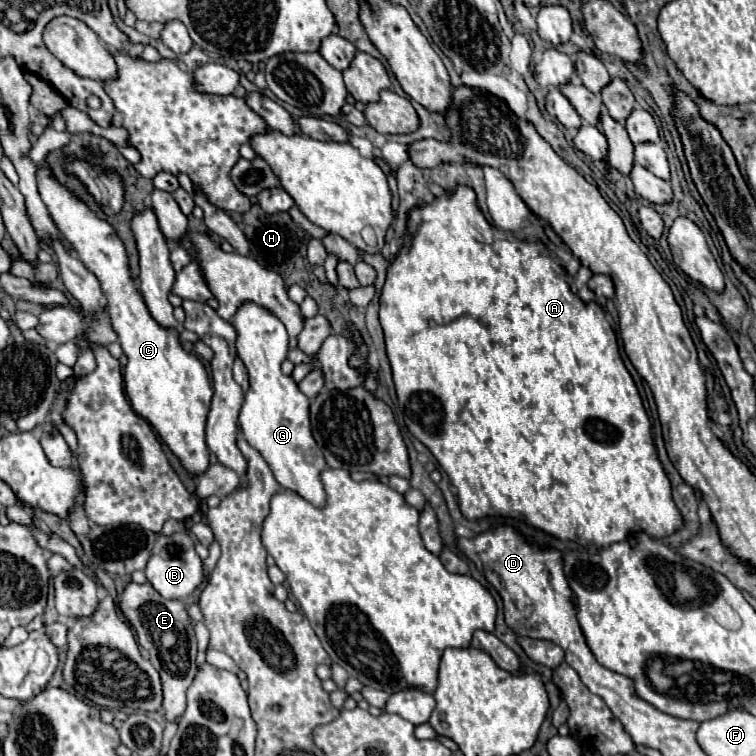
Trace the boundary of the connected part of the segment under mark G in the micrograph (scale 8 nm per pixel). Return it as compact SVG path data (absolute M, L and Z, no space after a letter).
M243 302L231 318L237 330L235 348L249 372L249 390L239 414L239 426L245 440L261 452L275 480L293 492L299 492L315 506L325 504L325 490L319 474L327 468L325 458L315 444L309 428L309 400L303 396L291 376L281 372L281 364L289 352L289 336L285 324L267 308L255 302Z

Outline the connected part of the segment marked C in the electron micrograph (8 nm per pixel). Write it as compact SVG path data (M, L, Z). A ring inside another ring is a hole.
M47 164L37 168L37 186L41 200L45 202L61 236L69 242L85 268L95 274L101 284L101 290L107 298L105 308L111 326L117 332L119 344L127 356L125 390L133 410L155 428L155 432L181 460L189 474L203 474L209 468L205 422L213 396L209 374L203 362L183 348L179 332L175 328L163 328L153 320L141 292L131 278L123 240L117 236L111 224L101 220L85 202L81 202L67 186L63 186L53 176L53 170Z

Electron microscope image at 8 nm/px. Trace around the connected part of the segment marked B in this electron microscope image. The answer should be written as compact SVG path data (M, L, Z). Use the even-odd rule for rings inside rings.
M175 532L171 536L157 534L153 550L151 550L151 560L145 566L145 576L163 598L187 600L191 592L203 582L203 566L195 552L191 536L187 532Z

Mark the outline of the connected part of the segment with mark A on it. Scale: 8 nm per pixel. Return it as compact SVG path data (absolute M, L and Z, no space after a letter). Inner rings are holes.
M459 186L455 188L453 192L447 192L445 196L437 196L431 204L423 204L415 210L409 212L409 218L407 218L407 226L409 222L417 222L421 220L421 224L417 226L417 232L413 234L411 238L411 244L403 250L397 252L397 256L393 258L393 262L389 264L387 268L387 280L383 284L383 290L381 290L381 298L379 298L379 320L381 320L381 326L383 326L383 332L385 332L385 346L387 346L387 358L391 362L391 370L393 370L393 382L395 382L395 390L397 390L397 400L399 404L403 406L405 410L405 424L409 428L409 432L419 440L423 442L431 454L437 458L437 462L441 464L441 468L447 472L451 484L455 486L457 490L457 496L459 496L459 506L461 506L461 512L463 516L467 516L469 520L475 520L475 518L481 518L481 516L507 516L507 518L515 518L515 520L525 520L527 524L535 526L535 528L541 528L557 538L563 538L563 540L575 540L579 544L595 544L599 548L603 546L609 546L609 544L615 544L615 542L621 542L621 540L627 540L629 532L637 532L637 530L643 530L647 532L649 536L653 538L663 538L675 530L681 528L681 514L671 498L671 484L669 484L669 478L665 476L663 472L663 466L657 458L657 450L653 446L653 438L651 438L651 422L645 408L641 396L639 396L639 390L629 374L629 370L625 368L621 356L619 356L619 346L617 346L617 336L613 332L613 328L609 326L609 322L605 320L605 314L601 310L601 306L597 304L583 304L579 300L579 296L575 296L567 284L567 276L565 276L565 270L551 258L545 254L545 246L543 242L529 242L529 240L499 240L495 238L493 230L491 230L491 224L485 220L479 204L477 204L477 196L475 196L475 190L473 188L467 188L467 186Z

